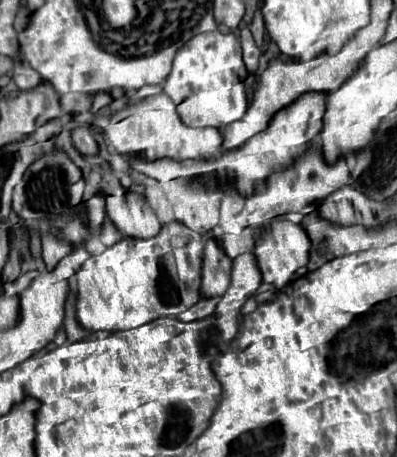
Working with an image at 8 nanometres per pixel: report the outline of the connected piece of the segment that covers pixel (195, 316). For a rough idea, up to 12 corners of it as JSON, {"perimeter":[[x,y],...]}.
{"perimeter":[[201,298],[195,306],[181,312],[183,322],[213,316],[219,298]]}

